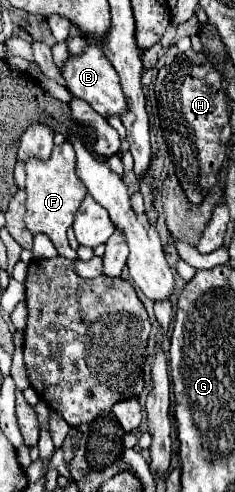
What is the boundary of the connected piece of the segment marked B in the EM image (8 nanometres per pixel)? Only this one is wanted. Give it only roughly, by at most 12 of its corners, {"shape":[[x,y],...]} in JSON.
{"shape":[[99,46],[69,56],[63,78],[103,118],[127,112],[119,76]]}

